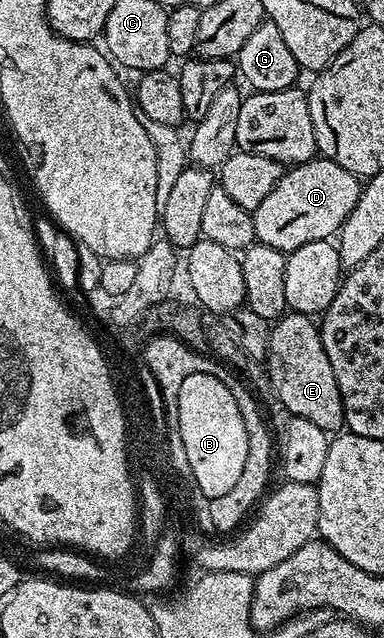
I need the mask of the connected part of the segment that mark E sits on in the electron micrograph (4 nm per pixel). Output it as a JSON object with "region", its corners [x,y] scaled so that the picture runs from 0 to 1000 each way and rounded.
{"region":[[[750,487],[706,511],[693,577],[734,632],[745,632],[763,654],[807,657],[818,669],[839,669],[857,682],[898,671],[880,594],[870,594],[859,563],[849,563],[849,550],[833,536],[833,517],[815,498]]]}

